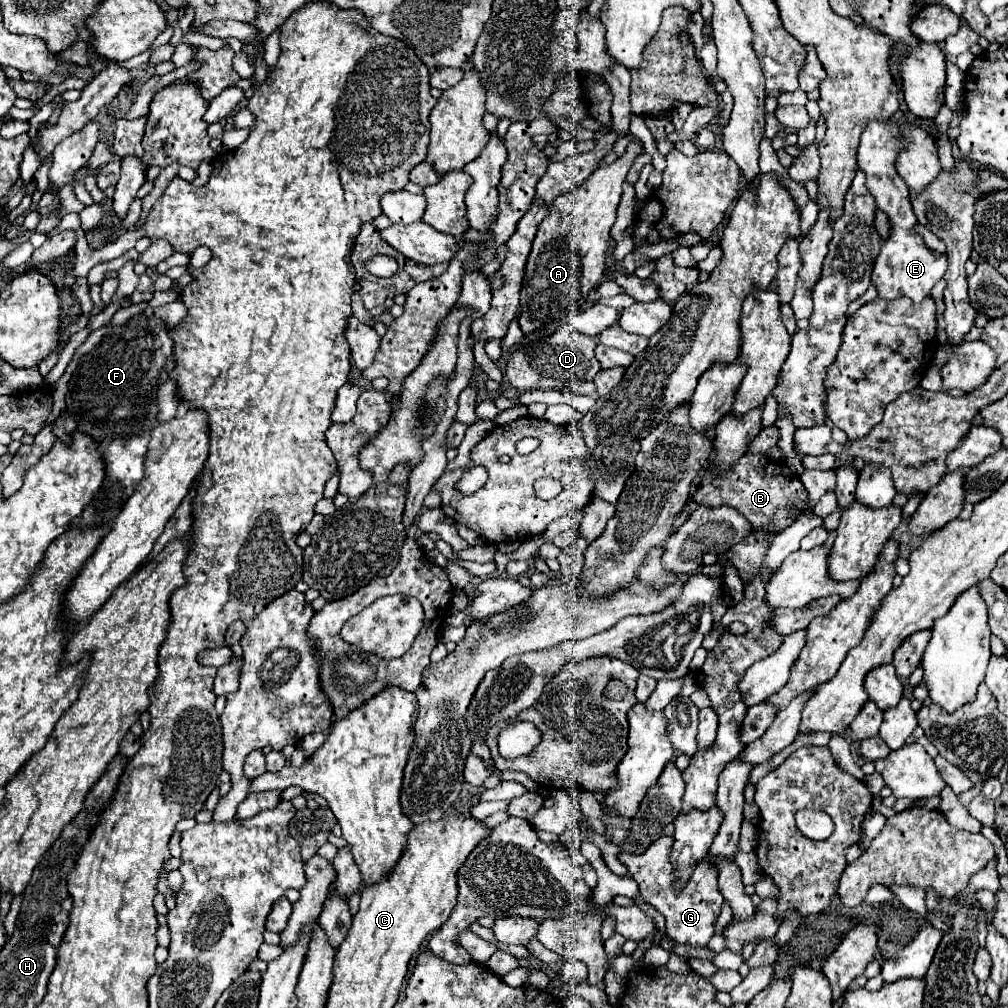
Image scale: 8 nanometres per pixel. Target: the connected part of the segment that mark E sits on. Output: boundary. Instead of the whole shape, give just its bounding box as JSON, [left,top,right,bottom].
[858,121,946,303]

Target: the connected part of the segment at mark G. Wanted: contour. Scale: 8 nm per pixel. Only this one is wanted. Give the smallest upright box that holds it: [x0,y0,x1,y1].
[618,837,724,947]

